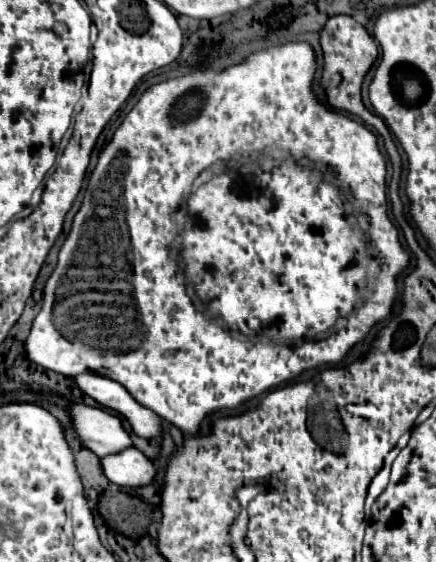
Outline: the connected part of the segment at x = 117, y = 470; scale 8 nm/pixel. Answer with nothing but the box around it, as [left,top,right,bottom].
[101,448,155,488]

